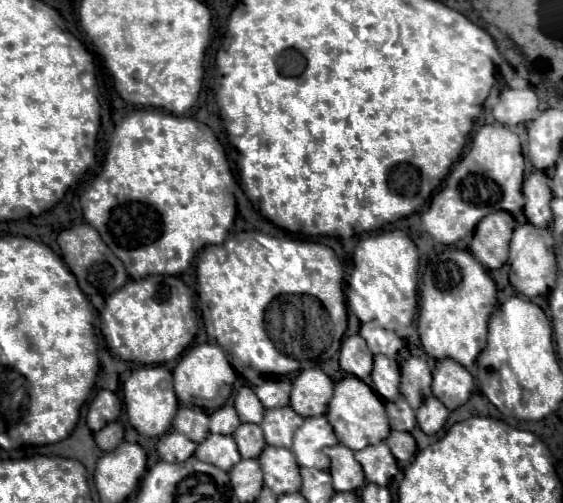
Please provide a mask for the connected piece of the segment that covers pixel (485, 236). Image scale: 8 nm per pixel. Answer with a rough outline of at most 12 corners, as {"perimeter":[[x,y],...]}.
{"perimeter":[[495,210],[477,224],[469,250],[485,268],[509,256],[513,216]]}

